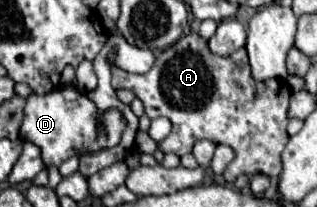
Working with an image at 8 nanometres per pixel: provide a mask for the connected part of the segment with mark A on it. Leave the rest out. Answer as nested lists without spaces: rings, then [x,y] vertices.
[[[189,33],[163,49],[149,73],[135,75],[119,69],[113,51],[109,53],[109,63],[115,89],[133,91],[135,97],[143,101],[149,119],[163,115],[173,123],[169,137],[159,143],[163,153],[181,157],[193,151],[195,141],[209,139],[215,145],[231,147],[235,153],[235,159],[225,171],[227,183],[233,183],[239,175],[263,173],[267,177],[279,177],[281,151],[289,141],[285,129],[289,123],[287,107],[291,89],[283,81],[265,81],[259,97],[259,85],[251,79],[245,49],[239,49],[229,57],[219,57],[209,51],[209,45],[201,35]]]

